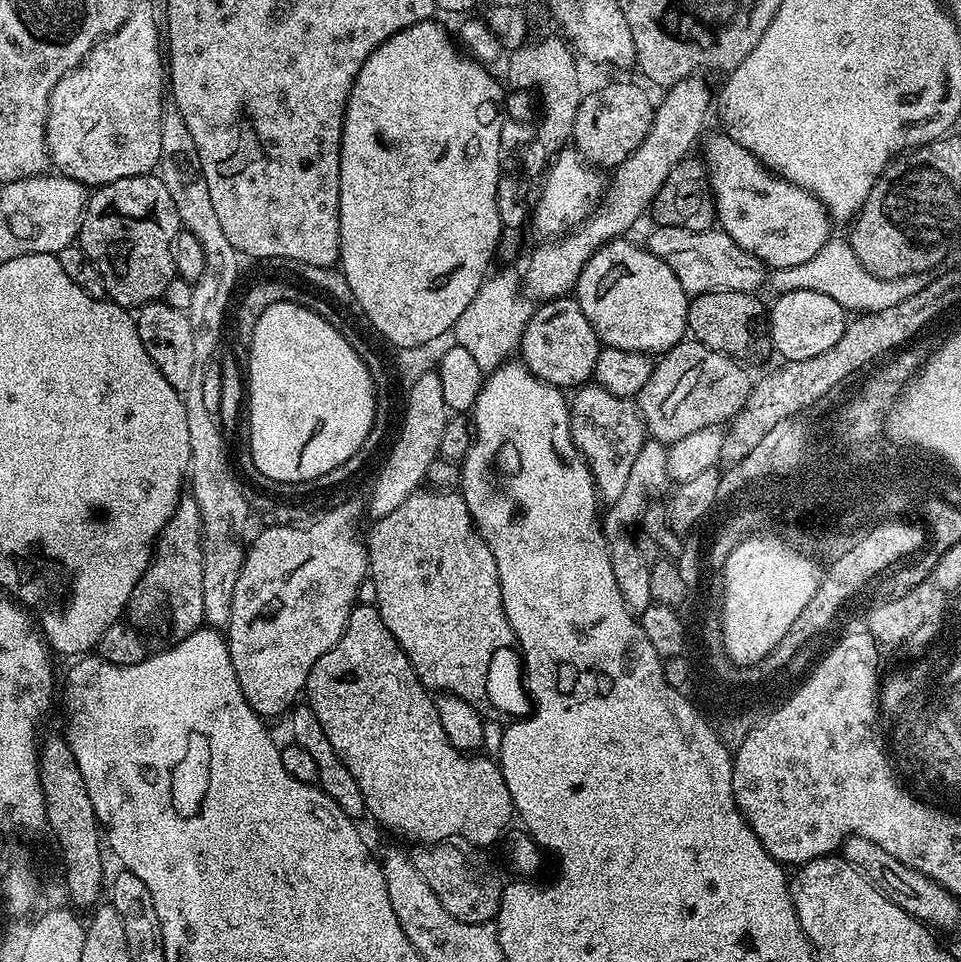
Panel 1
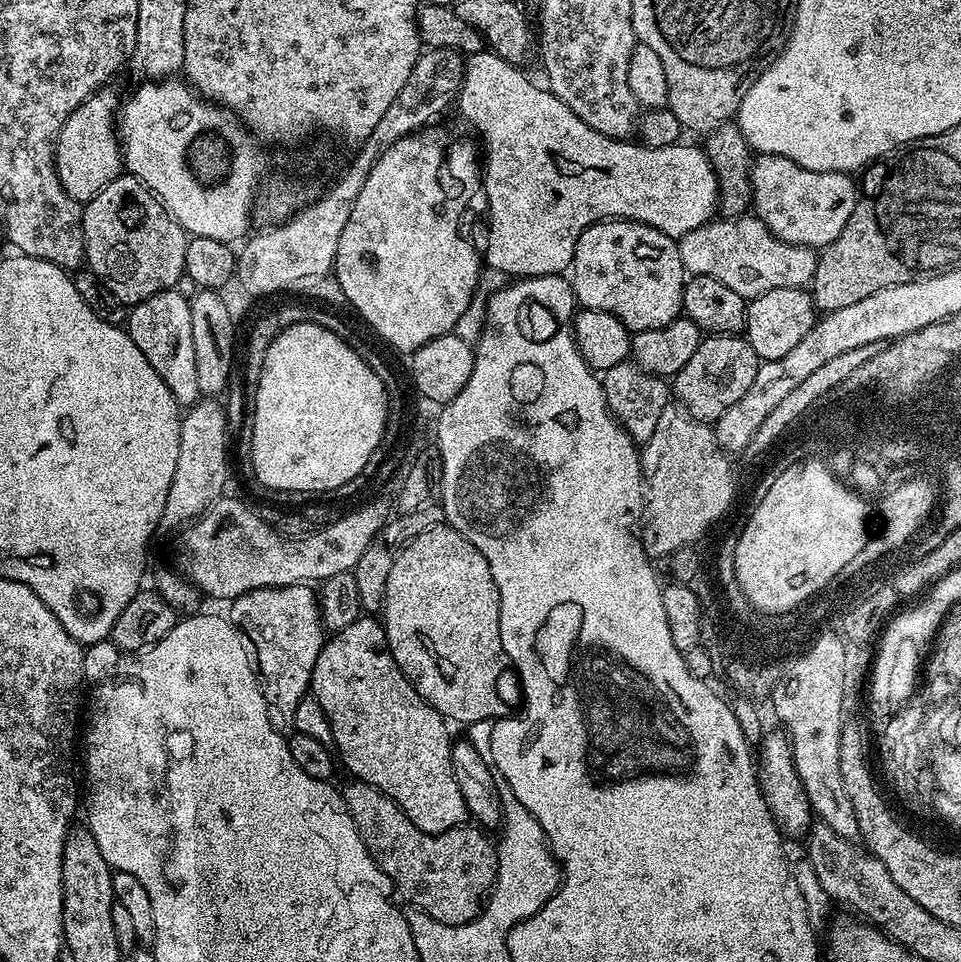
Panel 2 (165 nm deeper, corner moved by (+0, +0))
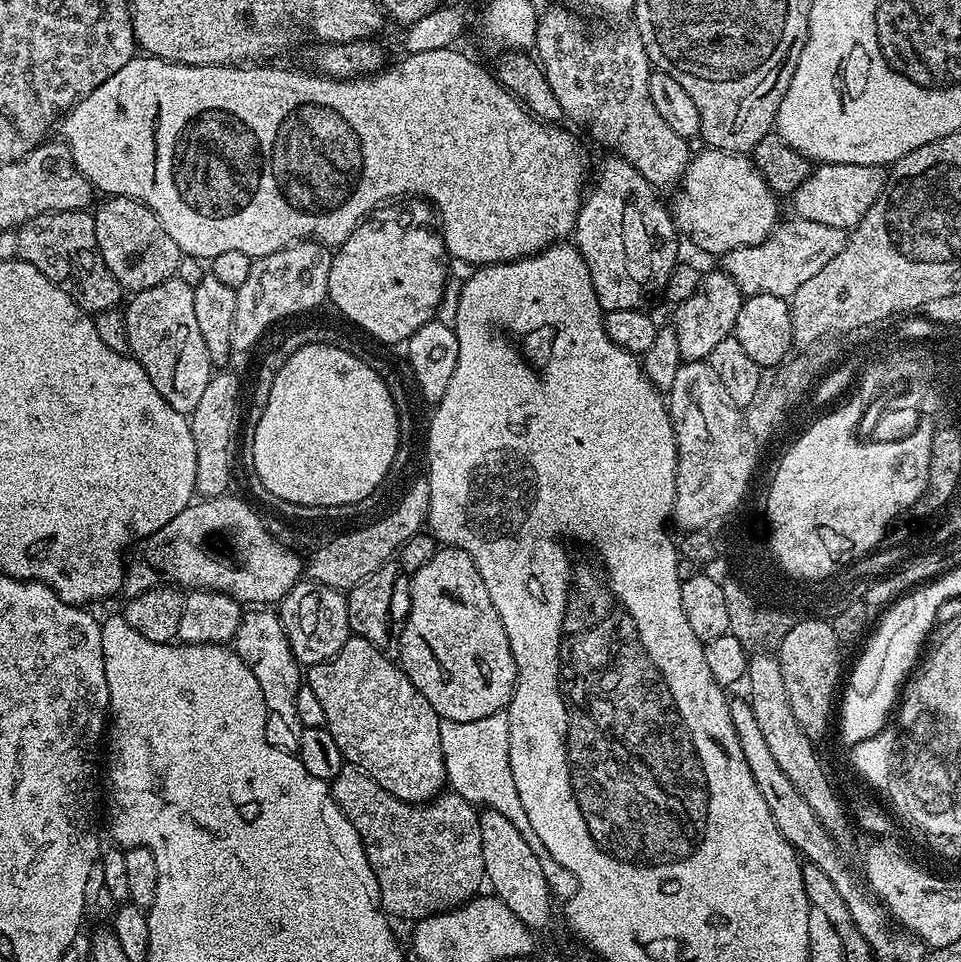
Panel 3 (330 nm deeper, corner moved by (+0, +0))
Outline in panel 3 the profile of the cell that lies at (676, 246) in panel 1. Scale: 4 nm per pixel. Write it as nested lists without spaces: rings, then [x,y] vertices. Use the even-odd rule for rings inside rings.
[[[792,218],[789,224],[781,223],[773,228],[772,235],[767,236],[762,242],[754,246],[742,246],[738,250],[730,250],[722,257],[722,271],[740,287],[740,291],[745,297],[757,296],[758,294],[774,294],[791,298],[798,290],[798,286],[803,286],[809,278],[814,278],[830,258],[841,253],[842,246],[846,246],[848,241],[845,229],[834,226],[822,226],[822,222],[810,222],[799,218]]]

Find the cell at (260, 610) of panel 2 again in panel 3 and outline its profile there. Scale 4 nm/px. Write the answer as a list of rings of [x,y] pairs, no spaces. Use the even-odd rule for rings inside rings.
[[[248,610],[240,617],[240,625],[234,637],[234,650],[250,666],[254,678],[258,678],[258,686],[262,686],[264,705],[273,717],[276,716],[286,727],[295,729],[296,699],[302,687],[302,668],[297,663],[295,654],[291,652],[287,636],[280,624],[279,615],[272,610]]]

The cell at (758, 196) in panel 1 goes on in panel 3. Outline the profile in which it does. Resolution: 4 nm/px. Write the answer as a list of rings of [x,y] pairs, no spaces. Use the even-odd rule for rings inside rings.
[[[820,164],[811,169],[806,182],[802,182],[802,186],[792,193],[790,203],[796,207],[795,215],[799,219],[851,230],[866,210],[874,206],[884,188],[885,179],[885,169],[878,164]]]

